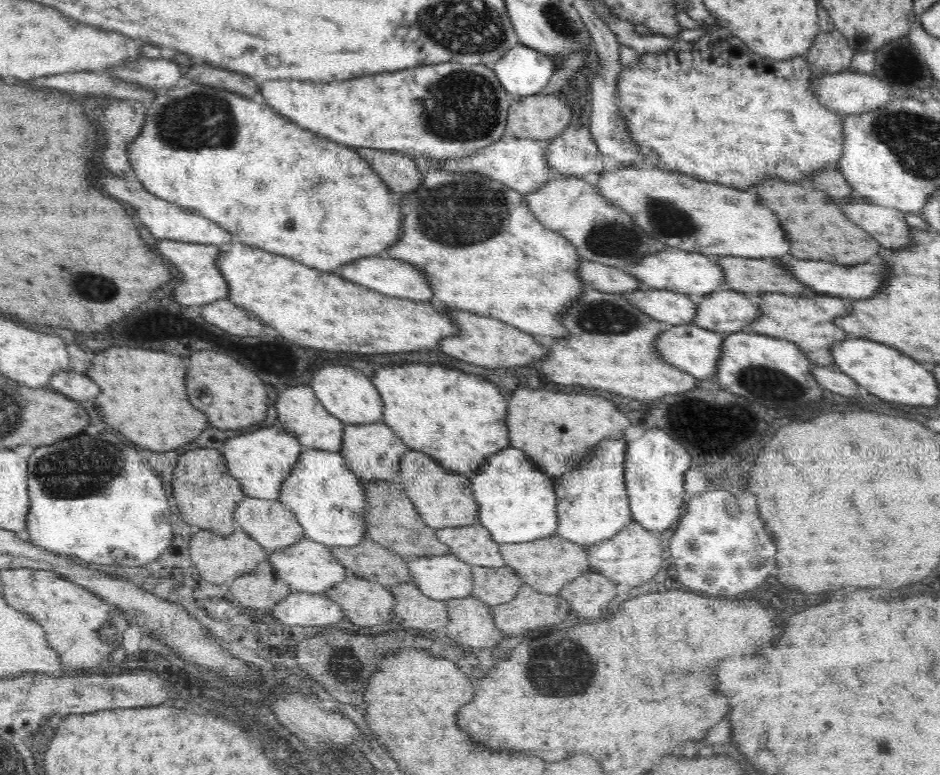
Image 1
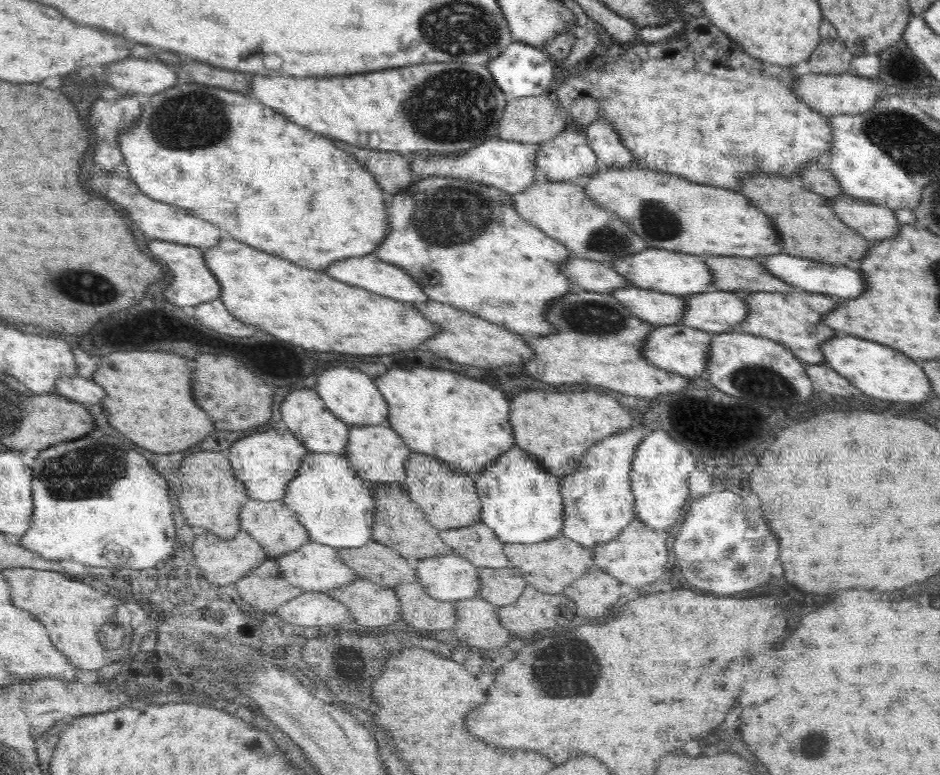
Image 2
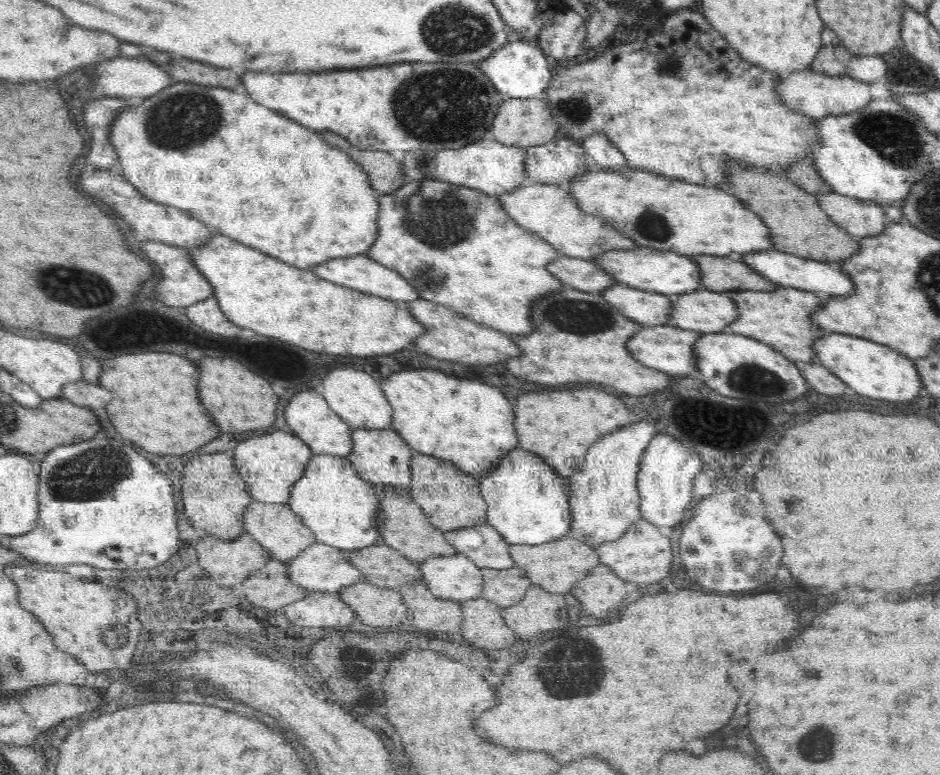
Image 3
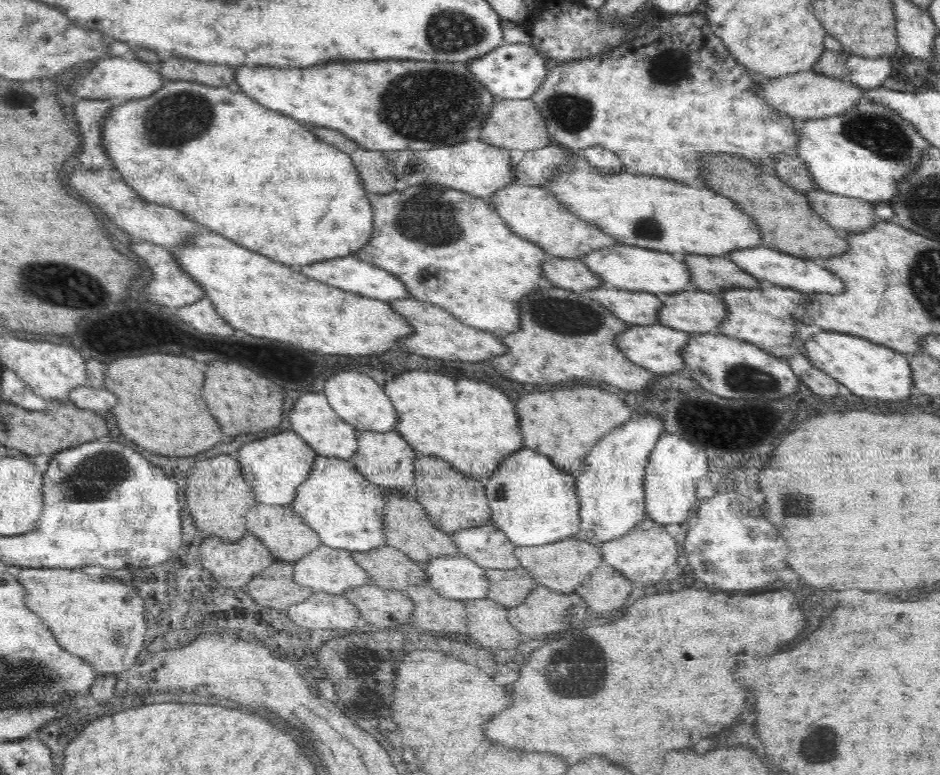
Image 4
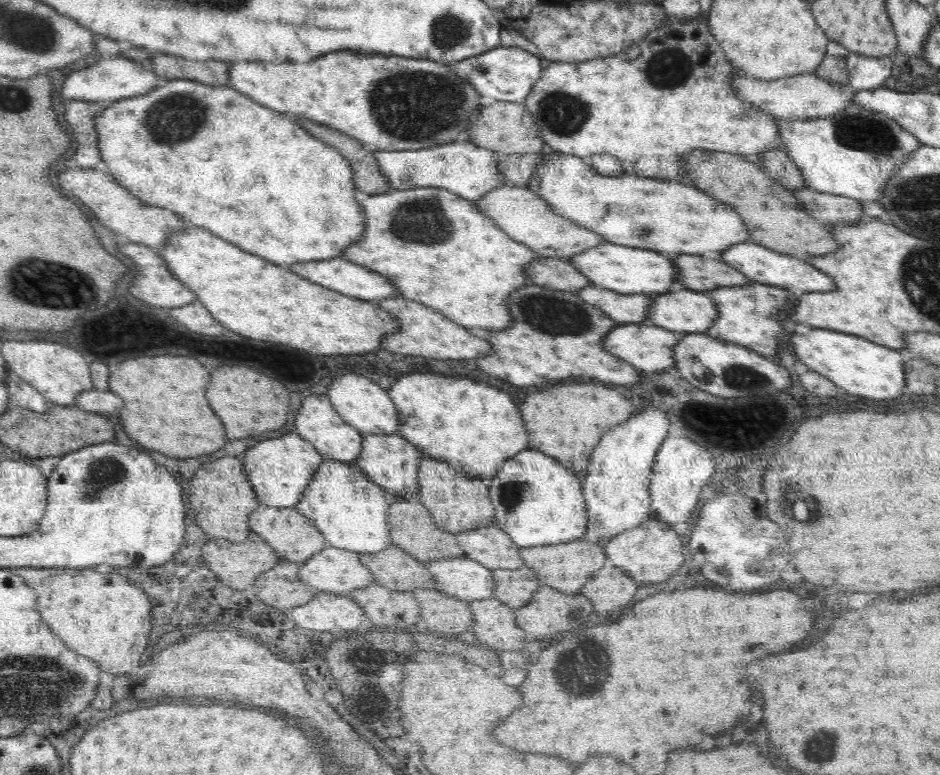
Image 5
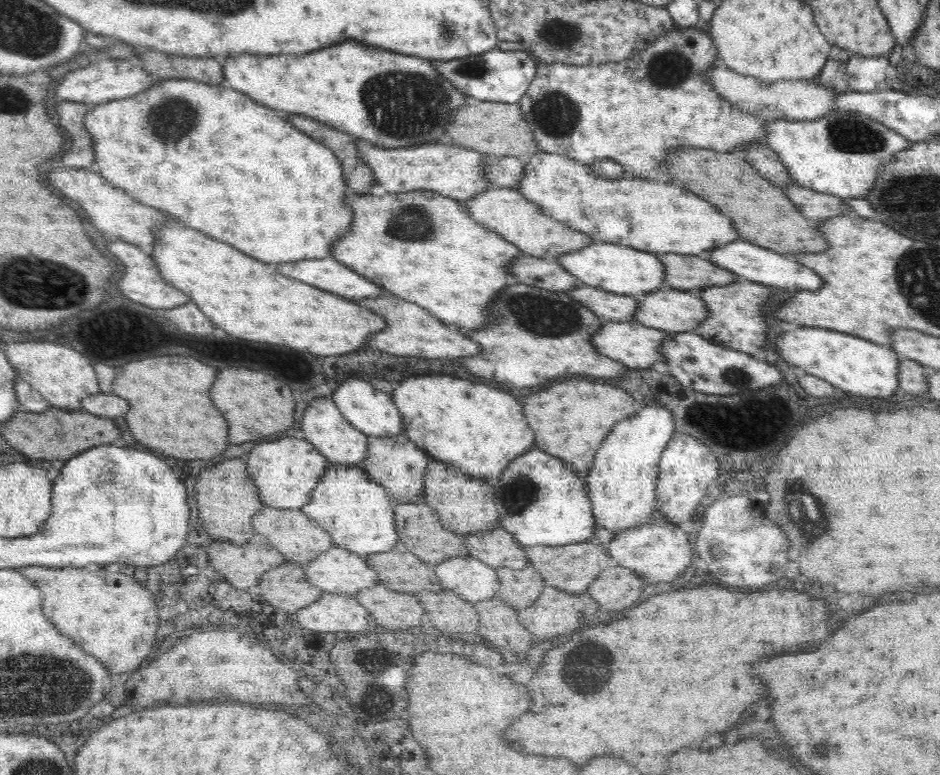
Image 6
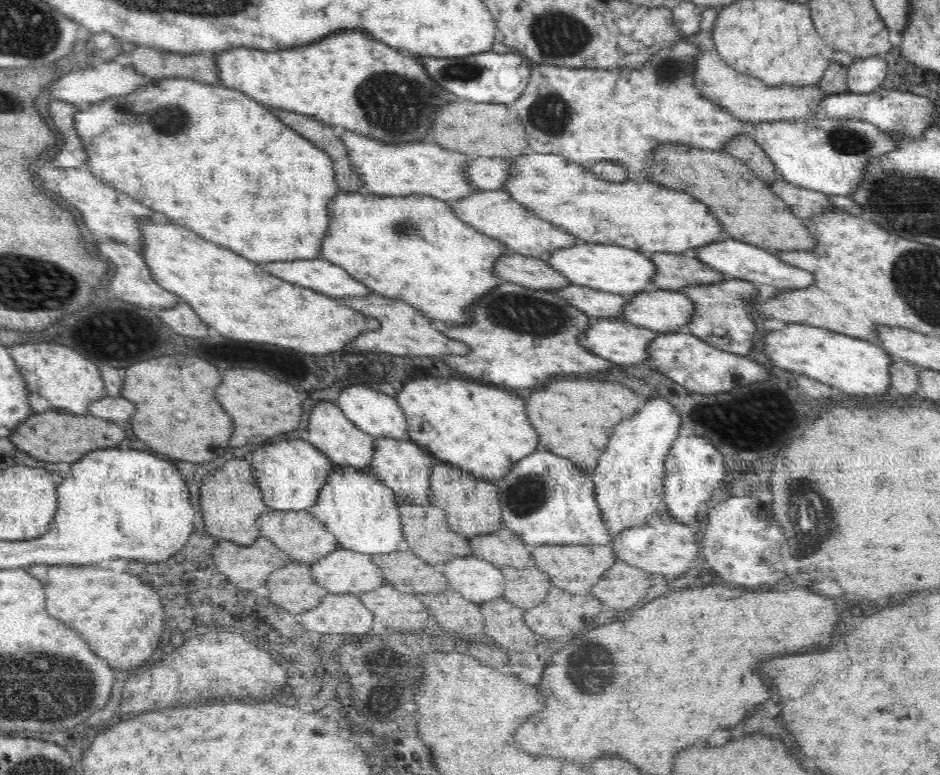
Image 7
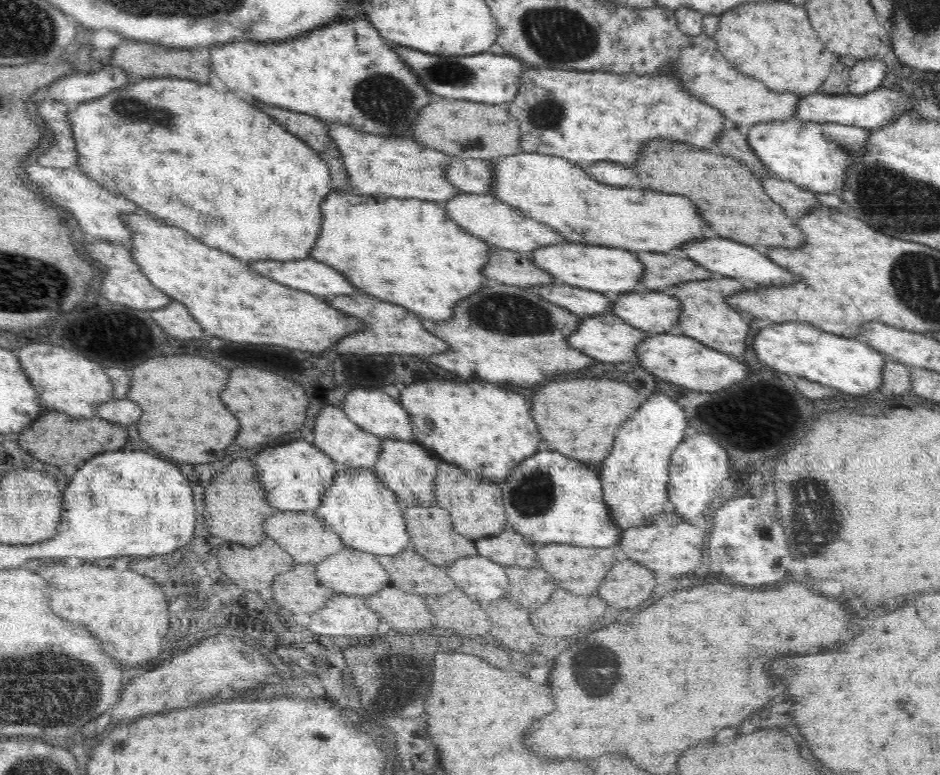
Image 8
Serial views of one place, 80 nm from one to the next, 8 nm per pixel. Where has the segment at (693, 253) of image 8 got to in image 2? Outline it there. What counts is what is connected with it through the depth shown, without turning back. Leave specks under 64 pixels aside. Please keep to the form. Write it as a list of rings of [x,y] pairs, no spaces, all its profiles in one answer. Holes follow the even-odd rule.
[[[776,254],[768,258],[760,258],[763,267],[776,278],[792,284],[794,287],[802,288],[804,292],[827,295],[837,300],[851,299],[860,296],[864,292],[864,280],[861,272],[850,270],[850,266],[830,266],[830,264],[820,264],[820,262],[810,262],[804,258],[794,258],[788,254]]]

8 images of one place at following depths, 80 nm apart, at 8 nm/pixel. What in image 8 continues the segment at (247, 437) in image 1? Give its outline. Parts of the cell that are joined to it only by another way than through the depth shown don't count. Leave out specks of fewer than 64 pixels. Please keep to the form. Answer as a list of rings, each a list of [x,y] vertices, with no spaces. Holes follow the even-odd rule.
[[[298,440],[286,446],[264,450],[254,462],[260,486],[266,491],[266,498],[275,510],[314,511],[322,504],[326,488],[334,484],[334,476],[339,467],[318,447]]]

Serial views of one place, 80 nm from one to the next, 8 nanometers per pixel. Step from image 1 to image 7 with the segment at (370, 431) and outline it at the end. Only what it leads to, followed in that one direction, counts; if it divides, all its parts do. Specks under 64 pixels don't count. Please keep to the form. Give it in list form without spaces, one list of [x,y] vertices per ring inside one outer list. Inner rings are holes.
[[[377,437],[374,456],[367,465],[372,475],[392,489],[394,498],[400,504],[427,504],[430,490],[430,472],[436,460],[426,450],[421,449],[412,440],[396,440]]]

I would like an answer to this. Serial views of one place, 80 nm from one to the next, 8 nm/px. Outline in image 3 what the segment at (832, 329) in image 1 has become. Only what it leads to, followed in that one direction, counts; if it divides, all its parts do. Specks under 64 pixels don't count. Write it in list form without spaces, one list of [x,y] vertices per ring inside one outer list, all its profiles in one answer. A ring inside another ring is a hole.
[[[782,287],[771,291],[732,291],[732,300],[738,309],[738,318],[731,322],[724,332],[750,336],[775,348],[782,356],[792,361],[812,363],[816,361],[815,352],[811,346],[815,340],[822,338],[828,332],[818,330],[812,324],[810,316],[824,304],[824,298],[812,291]]]

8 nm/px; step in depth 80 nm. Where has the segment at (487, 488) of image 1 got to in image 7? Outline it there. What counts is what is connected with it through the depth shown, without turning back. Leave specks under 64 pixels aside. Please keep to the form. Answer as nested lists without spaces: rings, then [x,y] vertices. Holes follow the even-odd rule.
[[[546,450],[532,452],[508,476],[496,481],[496,486],[500,490],[505,528],[520,535],[528,546],[610,544],[612,535],[596,503],[592,476],[570,460]]]

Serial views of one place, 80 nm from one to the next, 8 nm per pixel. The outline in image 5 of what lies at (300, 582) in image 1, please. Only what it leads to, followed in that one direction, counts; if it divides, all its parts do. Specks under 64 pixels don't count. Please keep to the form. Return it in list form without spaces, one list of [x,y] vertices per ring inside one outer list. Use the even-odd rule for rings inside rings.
[[[330,546],[301,564],[298,579],[318,591],[337,595],[346,595],[375,582],[372,572],[360,561],[359,553]]]

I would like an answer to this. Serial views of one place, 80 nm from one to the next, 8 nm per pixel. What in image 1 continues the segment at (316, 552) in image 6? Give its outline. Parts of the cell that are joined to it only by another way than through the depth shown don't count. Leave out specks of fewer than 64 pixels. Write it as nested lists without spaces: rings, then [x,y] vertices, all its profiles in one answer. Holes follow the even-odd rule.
[[[245,496],[236,504],[234,520],[237,528],[247,532],[269,554],[292,546],[292,544],[296,544],[296,542],[305,538],[303,528],[296,520],[294,513],[278,499],[260,500]]]

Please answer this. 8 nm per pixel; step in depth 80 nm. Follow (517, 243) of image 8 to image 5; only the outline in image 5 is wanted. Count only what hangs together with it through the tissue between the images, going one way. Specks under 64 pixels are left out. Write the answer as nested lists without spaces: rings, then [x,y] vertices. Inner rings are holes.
[[[500,185],[473,203],[512,240],[525,244],[538,257],[569,258],[606,242],[602,236],[588,230],[585,226],[558,216],[543,198],[526,186]]]

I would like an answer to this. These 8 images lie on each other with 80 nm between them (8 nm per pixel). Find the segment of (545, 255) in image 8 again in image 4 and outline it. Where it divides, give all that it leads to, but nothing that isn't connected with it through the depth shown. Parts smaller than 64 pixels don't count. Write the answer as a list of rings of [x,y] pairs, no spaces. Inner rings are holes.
[[[614,245],[596,249],[580,259],[604,286],[620,290],[650,292],[663,297],[691,288],[689,268],[683,263],[681,257],[668,252],[654,252],[654,250],[646,250],[646,248]]]

